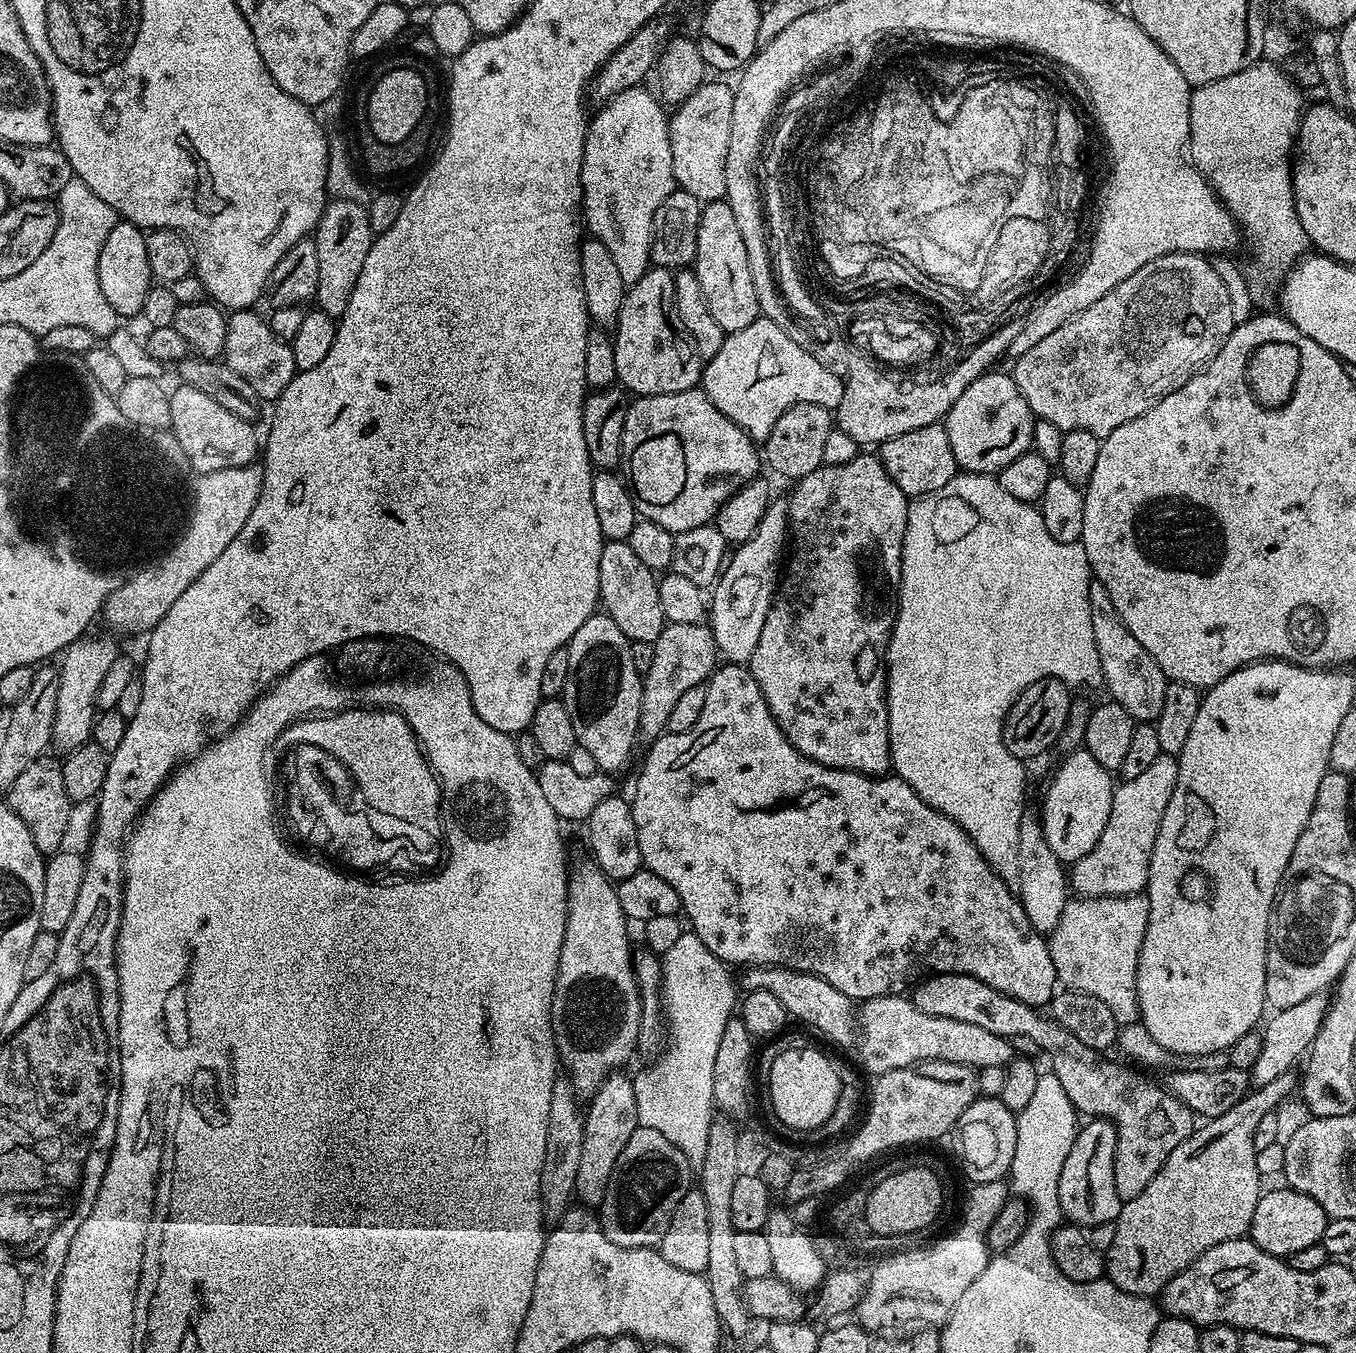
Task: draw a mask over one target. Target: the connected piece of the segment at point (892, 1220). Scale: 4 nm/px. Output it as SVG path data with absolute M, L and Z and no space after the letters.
M918 1167L907 1169L901 1176L889 1171L868 1193L866 1218L869 1233L889 1238L904 1238L907 1232L920 1232L936 1220L940 1207L944 1204L944 1188L940 1185L941 1177L930 1170Z

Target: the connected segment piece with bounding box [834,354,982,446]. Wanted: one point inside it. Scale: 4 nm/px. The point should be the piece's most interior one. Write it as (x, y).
(877, 405)

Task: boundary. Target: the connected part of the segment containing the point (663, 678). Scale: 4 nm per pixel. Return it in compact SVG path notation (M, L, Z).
M669 623L655 644L652 645L654 658L650 670L643 677L641 718L639 739L651 742L667 729L670 713L678 703L678 698L690 690L690 686L704 684L713 672L717 671L718 653L707 623L684 624Z

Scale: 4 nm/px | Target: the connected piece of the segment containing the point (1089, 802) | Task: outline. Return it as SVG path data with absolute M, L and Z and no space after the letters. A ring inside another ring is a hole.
M1072 750L1065 756L1068 757L1057 766L1044 792L1044 805L1038 809L1038 815L1046 842L1050 842L1050 850L1054 850L1054 854L1058 854L1065 865L1071 866L1094 850L1098 838L1102 838L1106 830L1114 795L1114 776L1085 750Z

